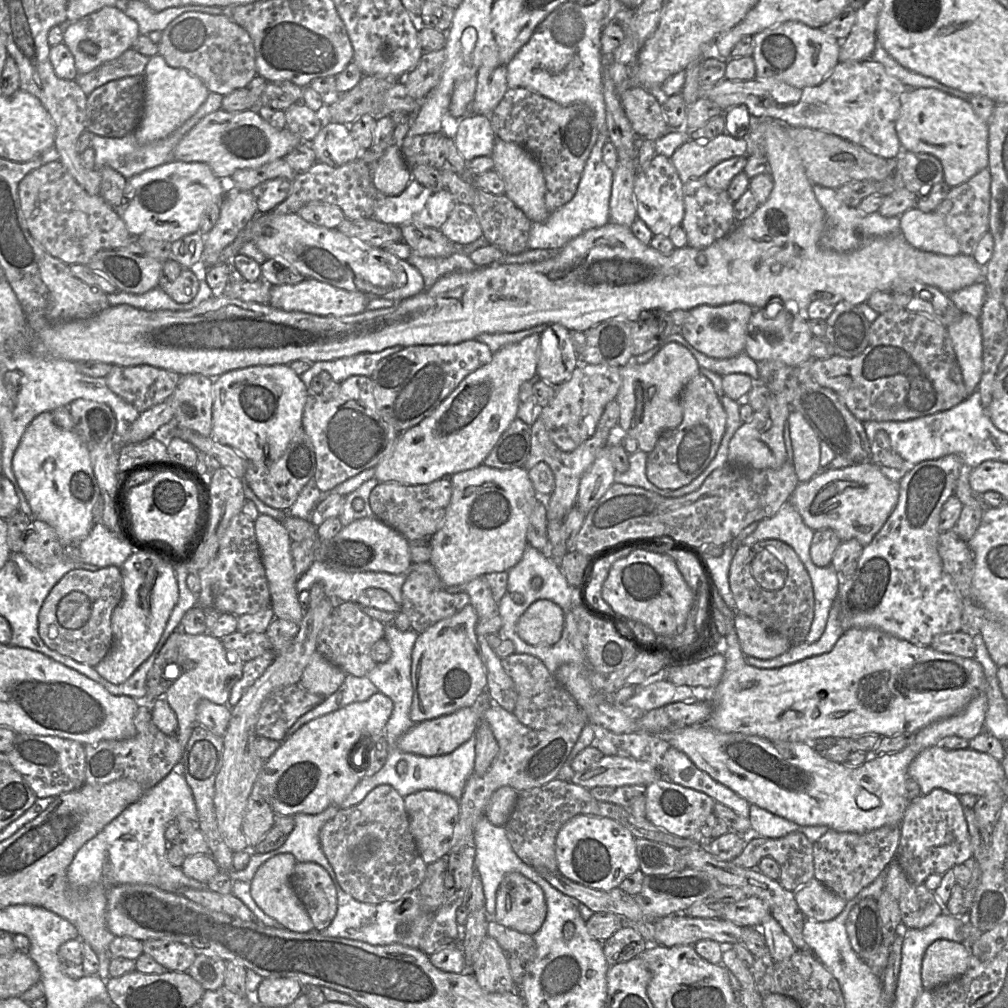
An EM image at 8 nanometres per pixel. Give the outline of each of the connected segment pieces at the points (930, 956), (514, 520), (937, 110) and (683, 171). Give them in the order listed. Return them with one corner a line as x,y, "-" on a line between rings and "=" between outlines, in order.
946,939
934,941
926,950
921,967
924,989
934,989
963,975
969,964
968,945
=
483,463
451,476
452,496
445,519
439,530
432,535
432,551
429,562
441,581
448,586
465,585
477,577
492,572
510,570
522,558
528,545
527,529
530,516
539,495
524,467
512,469
494,468
=
909,88
902,95
902,105
896,121
896,132
903,151
928,153
938,158
943,166
944,181
952,188
968,181
988,168
989,126
973,110
970,102
935,88
=
725,132
703,142
688,140
676,149
670,161
685,184
692,179
703,178
720,162
736,156
747,156
747,153
746,137
735,138

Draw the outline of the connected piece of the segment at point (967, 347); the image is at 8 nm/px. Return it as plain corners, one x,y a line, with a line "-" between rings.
968,313
947,328
962,371
969,397
978,389
983,372
983,344
980,322

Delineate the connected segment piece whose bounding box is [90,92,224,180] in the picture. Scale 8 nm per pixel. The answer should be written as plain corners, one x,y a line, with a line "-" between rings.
210,92
208,98
199,107
197,112
182,126
167,137
146,145
139,144
134,133
129,133
121,138
104,137
91,133
90,146
95,151
95,169
101,170
103,167
109,166
128,180
144,171
175,161
173,158
173,152
179,141
206,115
222,109
223,97
224,96
218,93

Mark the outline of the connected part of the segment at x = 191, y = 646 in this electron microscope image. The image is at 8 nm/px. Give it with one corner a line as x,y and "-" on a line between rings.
182,631
178,637
178,665
180,676
166,691
164,698
176,714
176,736
181,747
185,749
197,724
196,708
199,700
208,699
215,704
227,705
234,684
242,677
244,663
240,660
230,663
222,641
209,632
189,635

